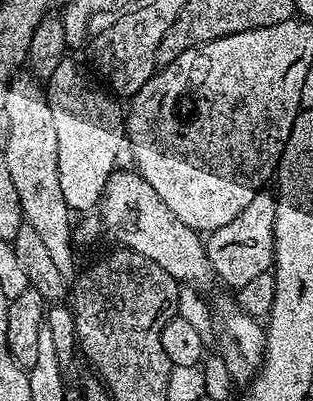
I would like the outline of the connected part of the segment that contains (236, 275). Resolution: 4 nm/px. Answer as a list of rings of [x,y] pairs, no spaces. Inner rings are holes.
[[[269,189],[259,190],[256,196],[252,196],[251,202],[244,207],[244,212],[240,216],[235,216],[229,224],[224,224],[224,228],[216,228],[205,235],[206,255],[210,261],[210,269],[215,279],[219,278],[226,286],[239,288],[248,284],[261,273],[271,272],[274,265],[274,225],[276,224],[276,204],[277,197],[273,193],[269,194]]]

